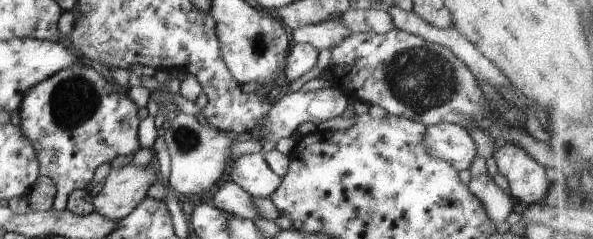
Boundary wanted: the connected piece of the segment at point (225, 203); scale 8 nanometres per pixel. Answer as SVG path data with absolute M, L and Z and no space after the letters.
M232 181L224 183L212 201L218 209L236 218L246 218L253 222L262 218L256 207L255 199Z

